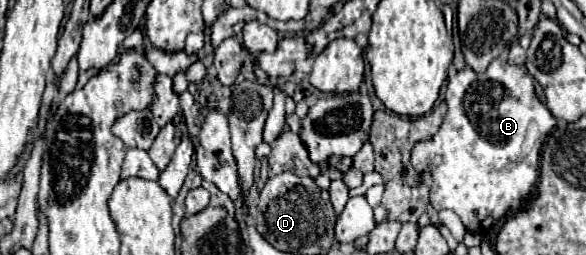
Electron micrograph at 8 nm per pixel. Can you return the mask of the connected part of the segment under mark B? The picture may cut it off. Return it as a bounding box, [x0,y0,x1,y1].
[411,57,555,233]

